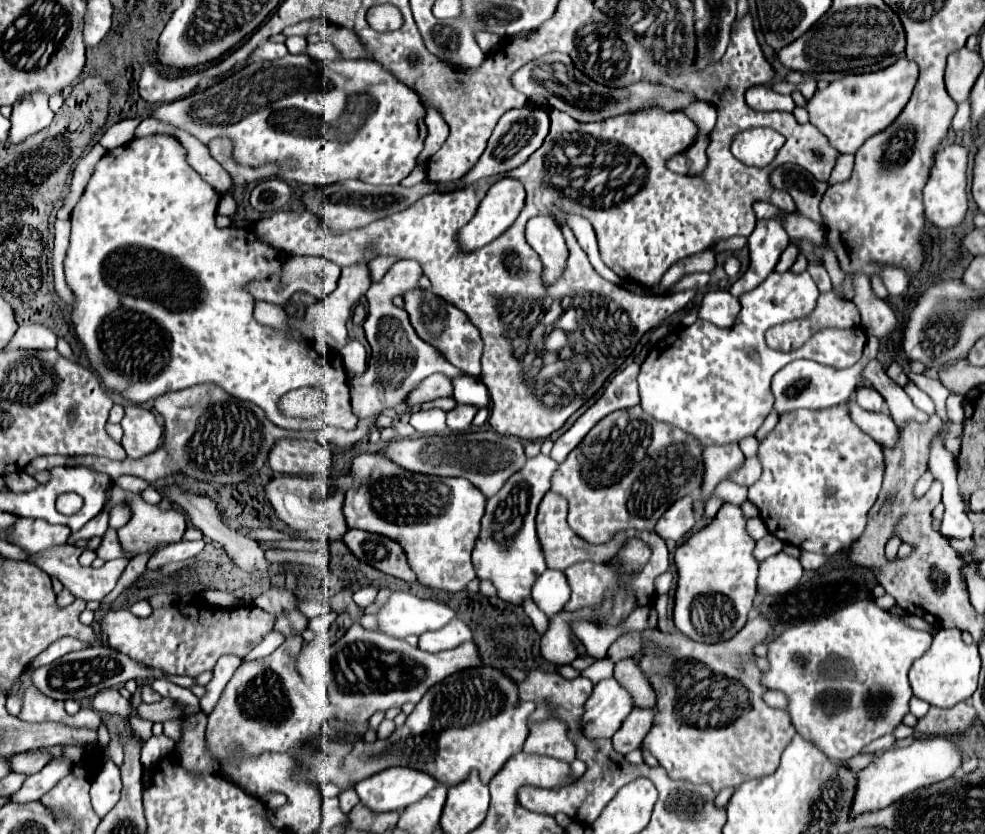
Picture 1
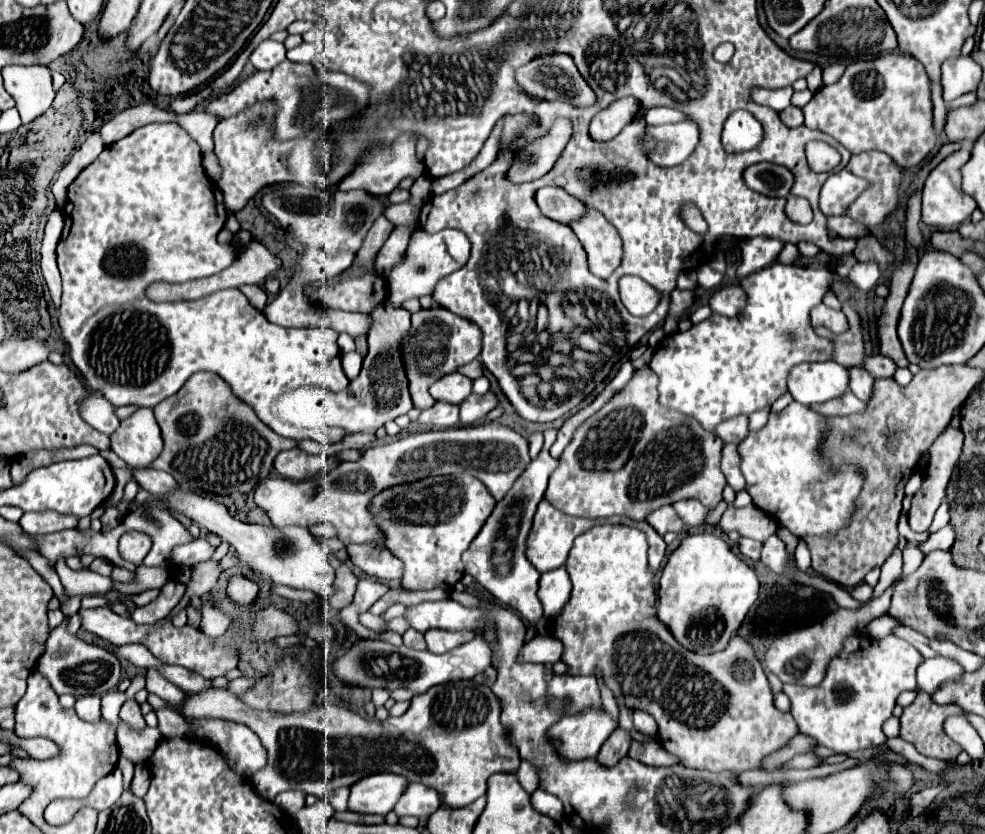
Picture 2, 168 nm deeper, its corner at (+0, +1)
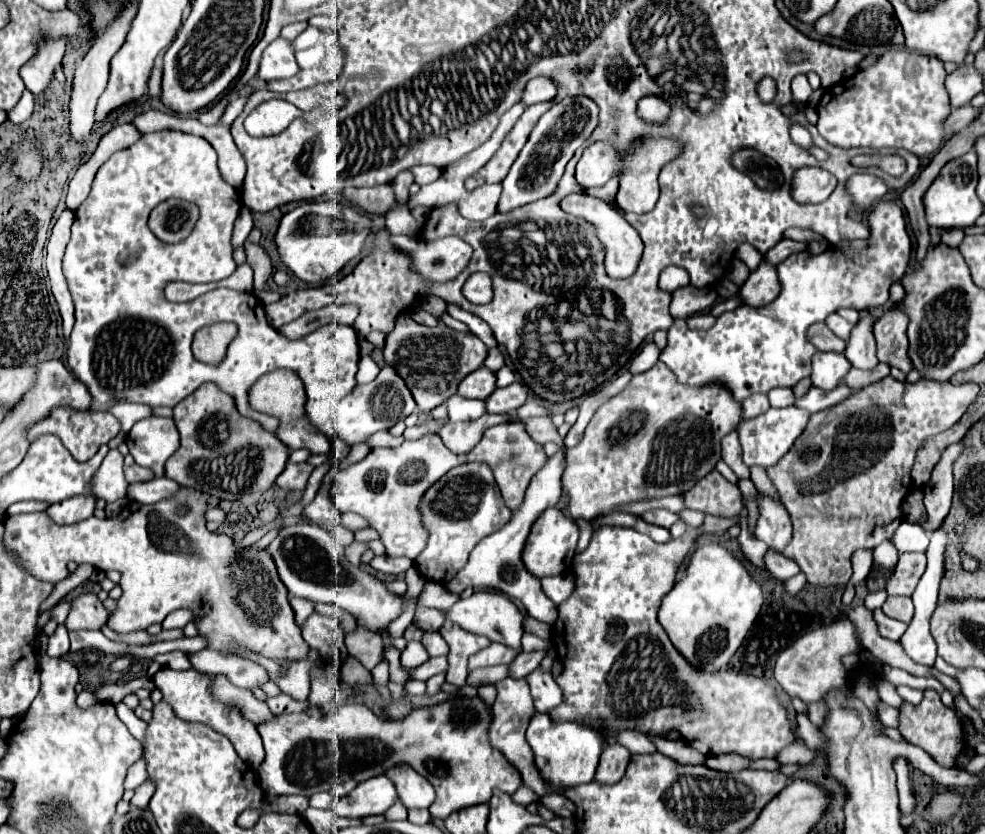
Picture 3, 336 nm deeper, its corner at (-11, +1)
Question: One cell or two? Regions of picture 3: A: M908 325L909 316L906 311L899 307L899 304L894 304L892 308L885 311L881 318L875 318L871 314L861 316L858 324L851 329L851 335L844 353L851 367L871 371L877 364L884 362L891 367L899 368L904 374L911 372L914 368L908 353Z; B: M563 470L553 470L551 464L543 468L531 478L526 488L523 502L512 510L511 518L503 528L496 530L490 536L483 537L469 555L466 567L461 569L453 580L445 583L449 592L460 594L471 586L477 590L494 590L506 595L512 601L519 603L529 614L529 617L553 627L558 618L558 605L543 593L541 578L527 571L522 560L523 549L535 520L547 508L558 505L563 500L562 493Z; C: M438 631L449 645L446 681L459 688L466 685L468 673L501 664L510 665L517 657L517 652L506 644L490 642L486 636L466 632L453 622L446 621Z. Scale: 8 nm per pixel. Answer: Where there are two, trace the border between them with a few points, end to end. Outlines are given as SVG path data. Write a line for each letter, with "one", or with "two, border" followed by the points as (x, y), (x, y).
A: two, border (876, 318), (872, 325), (872, 333), (875, 341), (875, 354), (880, 361)
B: one
C: two, border (490, 642), (467, 659), (468, 672)

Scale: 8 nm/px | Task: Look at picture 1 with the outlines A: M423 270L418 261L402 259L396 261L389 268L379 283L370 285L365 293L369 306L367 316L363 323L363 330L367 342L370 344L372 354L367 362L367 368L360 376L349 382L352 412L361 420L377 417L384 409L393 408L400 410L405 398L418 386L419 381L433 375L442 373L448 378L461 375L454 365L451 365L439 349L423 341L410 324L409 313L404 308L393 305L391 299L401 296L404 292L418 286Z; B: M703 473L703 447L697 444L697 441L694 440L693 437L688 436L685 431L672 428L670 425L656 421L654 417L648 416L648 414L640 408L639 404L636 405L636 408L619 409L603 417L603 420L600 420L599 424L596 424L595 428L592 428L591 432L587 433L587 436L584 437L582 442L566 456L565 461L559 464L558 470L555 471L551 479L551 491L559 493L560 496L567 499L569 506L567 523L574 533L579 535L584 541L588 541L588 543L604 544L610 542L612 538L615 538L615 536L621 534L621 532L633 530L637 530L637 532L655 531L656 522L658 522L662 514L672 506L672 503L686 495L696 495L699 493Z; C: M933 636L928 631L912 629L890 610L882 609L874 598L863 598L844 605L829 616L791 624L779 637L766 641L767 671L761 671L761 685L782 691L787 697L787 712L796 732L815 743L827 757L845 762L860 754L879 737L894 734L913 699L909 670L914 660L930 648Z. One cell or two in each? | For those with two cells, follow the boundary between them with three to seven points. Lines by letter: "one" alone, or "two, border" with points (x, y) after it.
A: one
B: one
C: one

